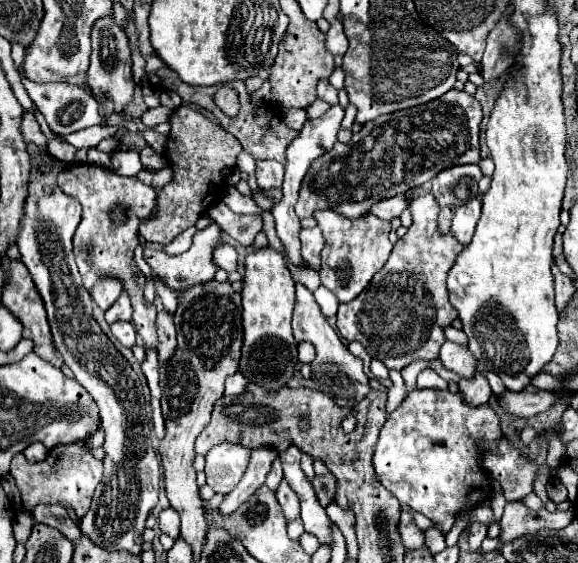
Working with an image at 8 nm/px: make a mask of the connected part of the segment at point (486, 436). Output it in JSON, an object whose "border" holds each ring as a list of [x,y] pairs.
{"border":[[[416,389],[396,407],[394,413],[388,415],[388,421],[378,437],[374,469],[378,481],[400,503],[412,507],[416,513],[426,515],[436,527],[440,527],[444,535],[448,535],[462,511],[478,507],[492,497],[492,479],[482,469],[482,459],[486,453],[498,447],[502,437],[504,433],[500,429],[500,417],[490,405],[472,407],[464,401],[462,393],[450,393],[448,389]]]}

